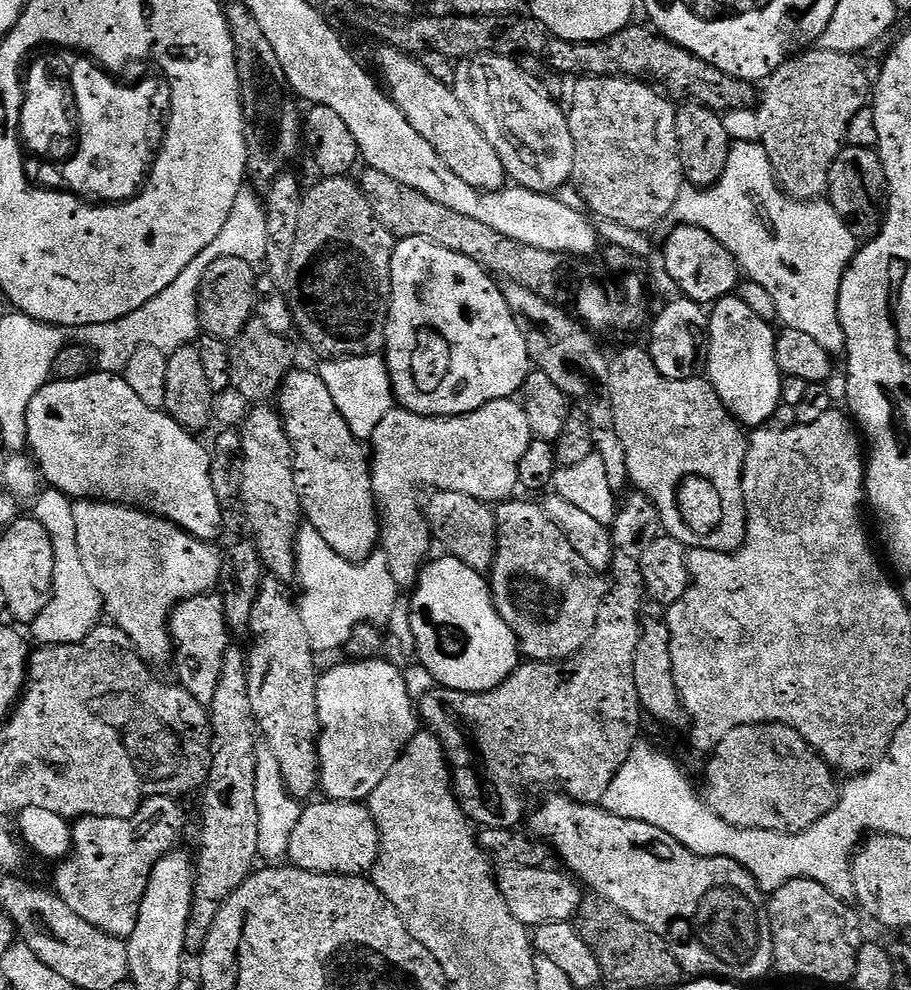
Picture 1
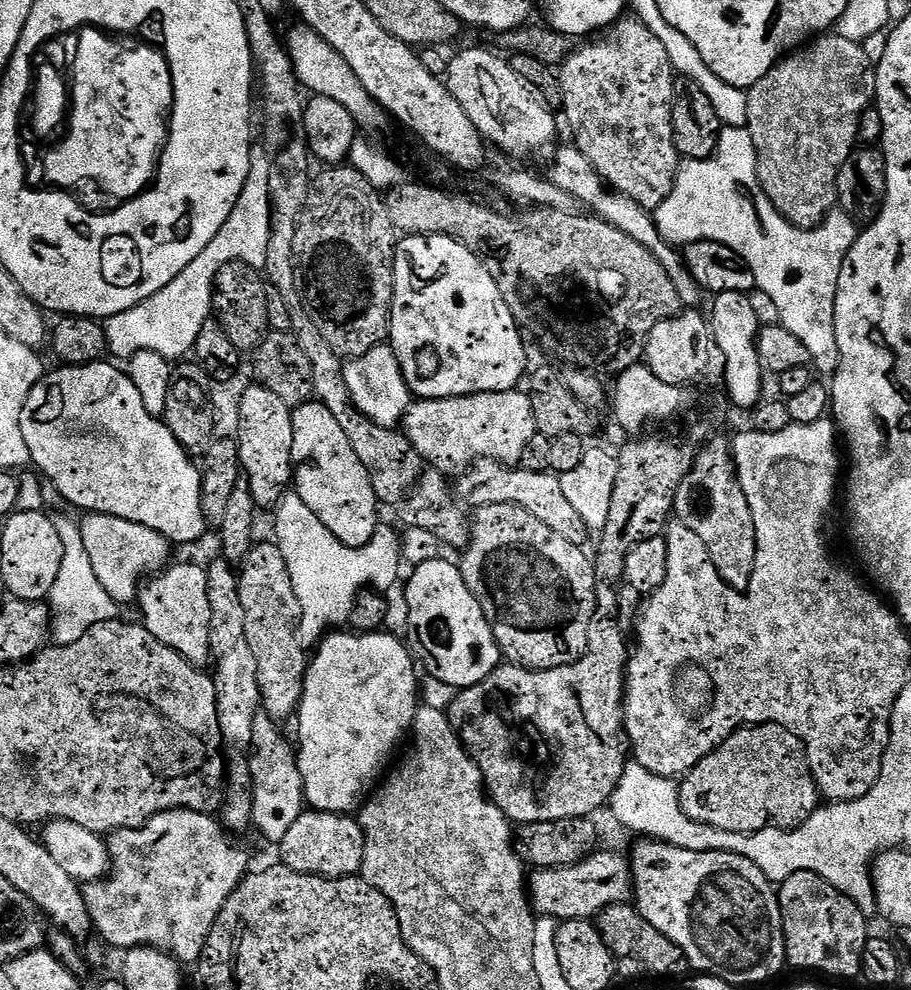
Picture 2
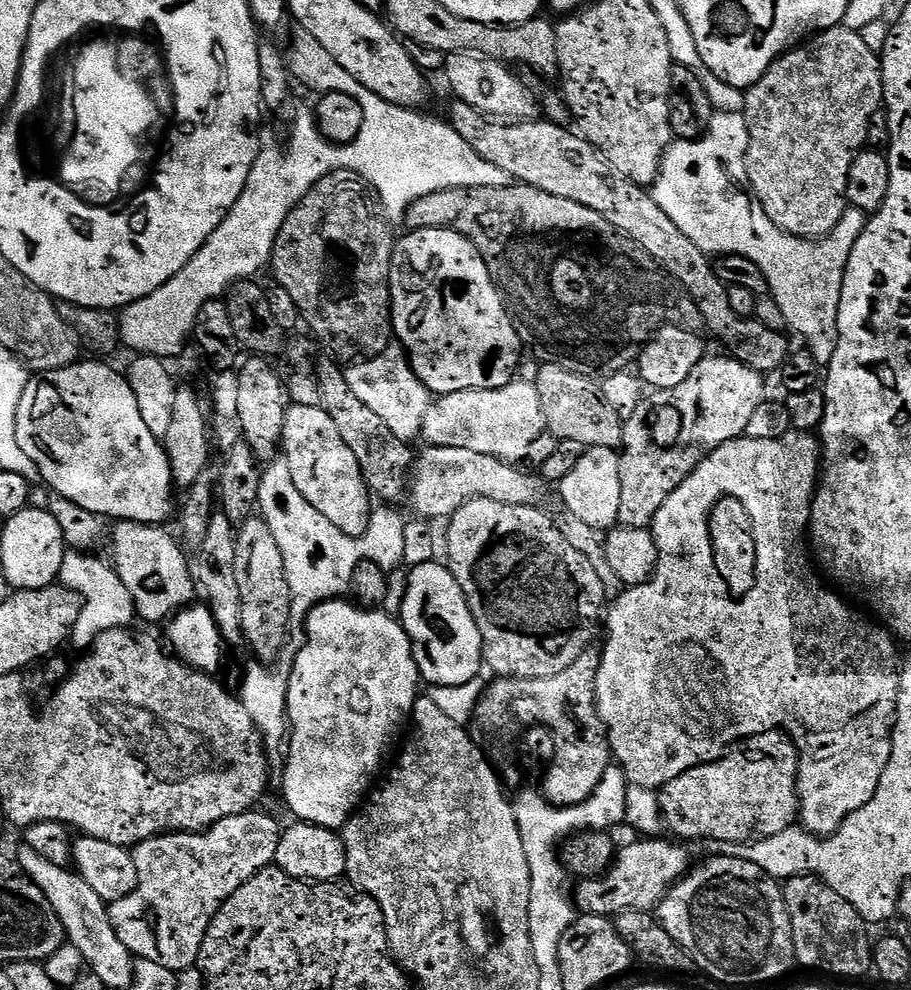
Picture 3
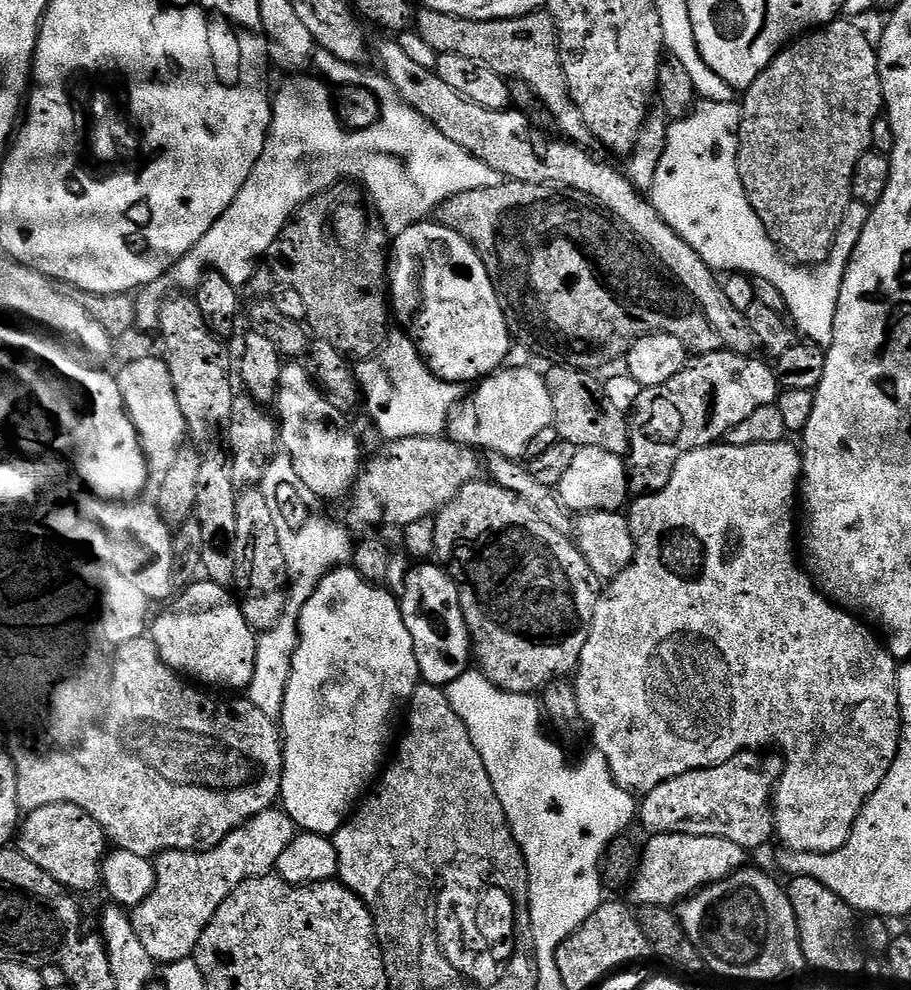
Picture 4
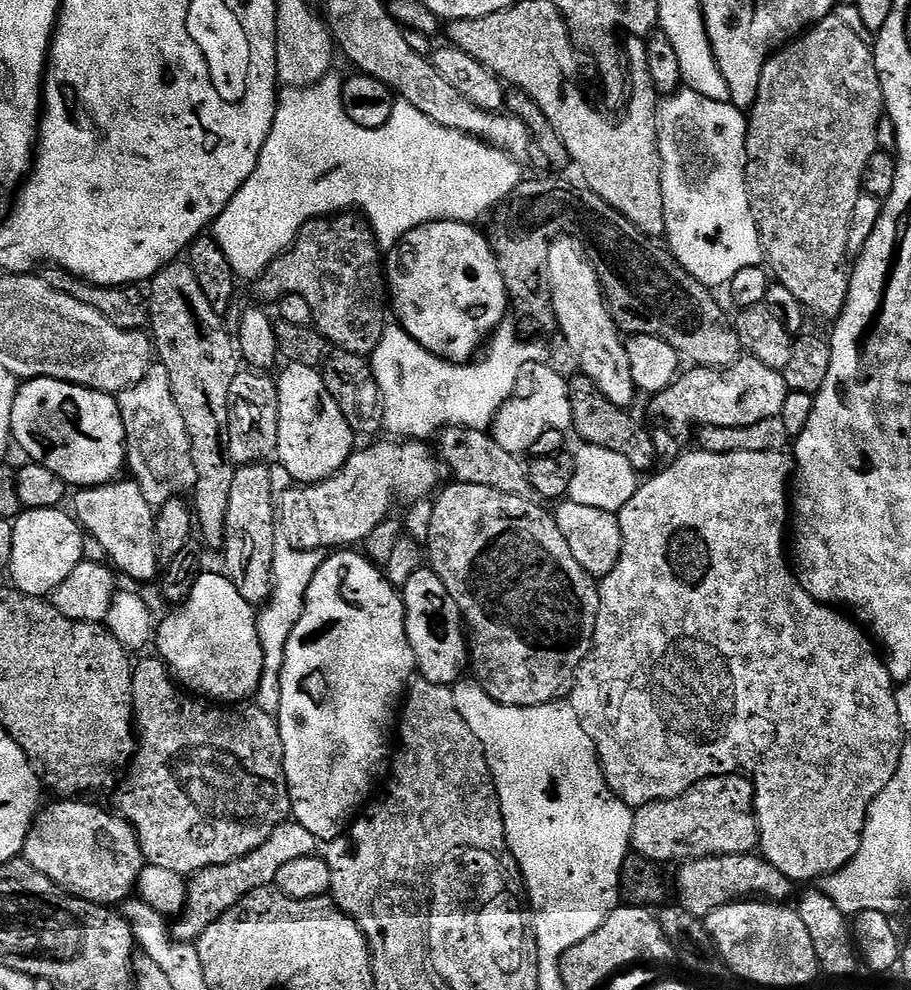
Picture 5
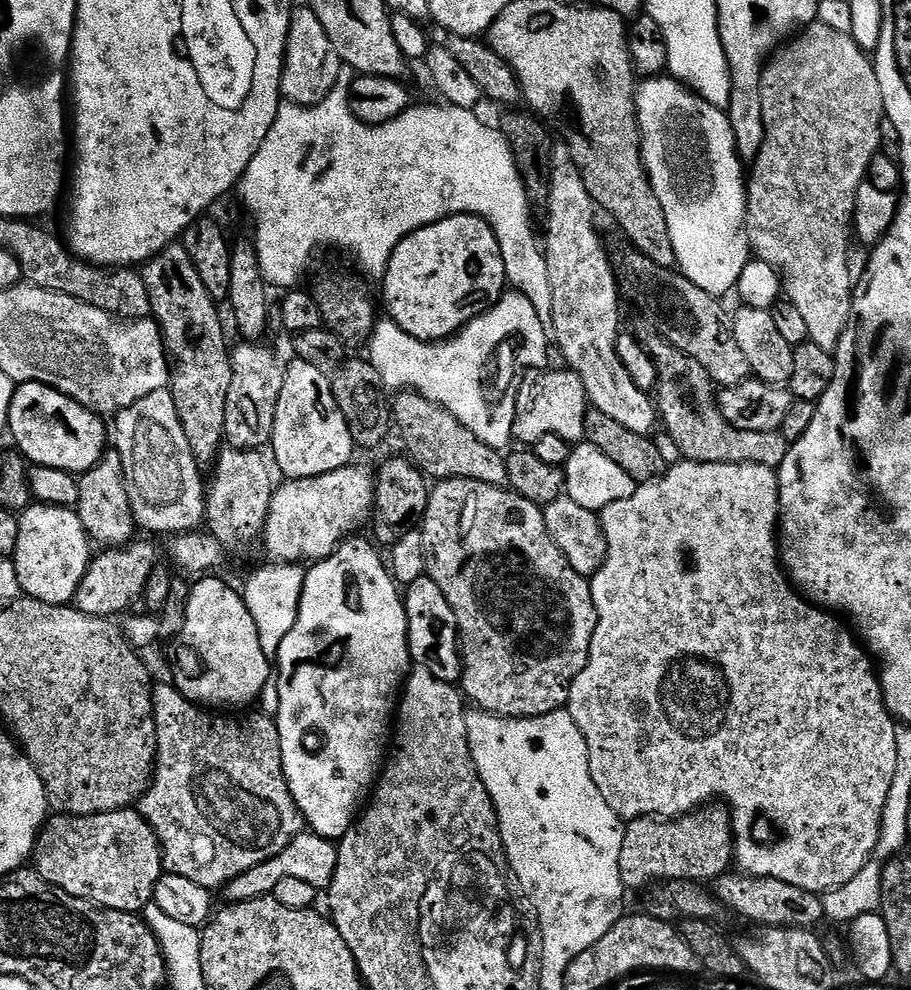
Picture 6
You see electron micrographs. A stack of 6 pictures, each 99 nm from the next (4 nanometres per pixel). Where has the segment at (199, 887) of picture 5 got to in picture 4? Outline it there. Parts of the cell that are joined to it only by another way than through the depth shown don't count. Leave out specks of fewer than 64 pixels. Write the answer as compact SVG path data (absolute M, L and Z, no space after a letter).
M271 808L248 820L243 828L236 828L217 848L208 852L164 852L163 855L155 857L156 892L158 897L160 896L161 904L160 932L140 932L142 946L146 946L146 954L150 954L150 958L160 966L189 959L199 949L202 934L216 917L216 911L245 881L269 875L275 869L278 858L297 834L298 829L287 812L280 808Z

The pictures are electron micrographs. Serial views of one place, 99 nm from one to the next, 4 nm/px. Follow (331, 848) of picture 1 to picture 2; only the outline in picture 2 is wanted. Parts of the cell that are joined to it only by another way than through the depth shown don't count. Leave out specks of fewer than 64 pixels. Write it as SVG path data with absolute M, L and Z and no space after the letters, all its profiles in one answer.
M305 810L290 826L286 838L278 846L283 867L307 876L328 876L337 880L343 876L355 876L362 866L364 835L359 819L338 812L313 812Z

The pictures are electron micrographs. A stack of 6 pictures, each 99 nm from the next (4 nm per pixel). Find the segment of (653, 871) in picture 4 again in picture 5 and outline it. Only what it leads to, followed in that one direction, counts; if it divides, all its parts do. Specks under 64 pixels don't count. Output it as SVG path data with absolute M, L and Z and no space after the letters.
M745 854L743 856L707 856L697 860L686 860L679 865L680 873L674 876L674 892L680 895L679 907L685 908L691 916L705 917L718 910L718 906L733 904L736 900L746 900L749 898L759 898L769 902L788 902L792 896L794 881L786 878L778 866L774 866L770 861L765 860L760 854Z

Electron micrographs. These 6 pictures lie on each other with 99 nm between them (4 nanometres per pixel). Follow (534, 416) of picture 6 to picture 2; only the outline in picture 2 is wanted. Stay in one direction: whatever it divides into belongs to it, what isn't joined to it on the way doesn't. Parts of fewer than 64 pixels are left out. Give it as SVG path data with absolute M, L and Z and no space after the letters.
M483 392L445 400L421 400L409 404L402 431L429 462L445 474L459 474L476 460L498 460L519 465L526 442L538 433L528 392Z

